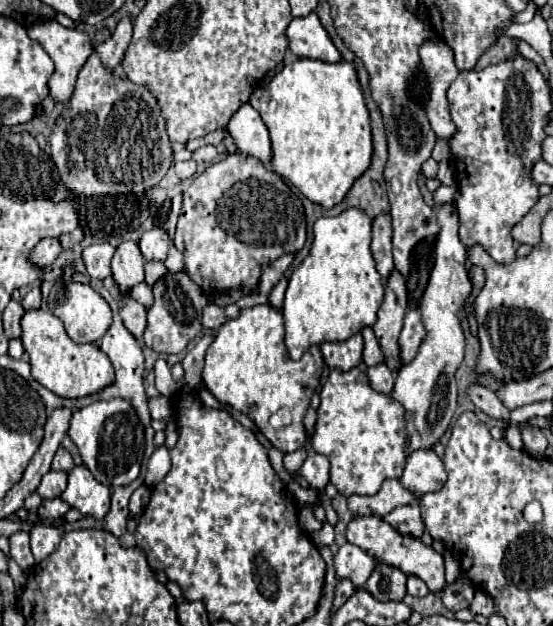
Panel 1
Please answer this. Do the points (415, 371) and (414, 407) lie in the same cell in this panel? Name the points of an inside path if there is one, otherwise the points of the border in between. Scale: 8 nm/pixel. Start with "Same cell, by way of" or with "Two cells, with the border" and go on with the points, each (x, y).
Same cell, by way of (407, 391)

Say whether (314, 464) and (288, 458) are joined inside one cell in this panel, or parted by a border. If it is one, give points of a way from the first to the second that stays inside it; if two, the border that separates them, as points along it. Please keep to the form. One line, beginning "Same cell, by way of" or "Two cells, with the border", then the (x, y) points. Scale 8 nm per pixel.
Two cells, with the border (296, 472), (303, 466), (305, 459), (308, 457), (309, 449)

